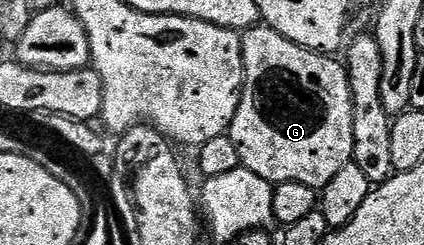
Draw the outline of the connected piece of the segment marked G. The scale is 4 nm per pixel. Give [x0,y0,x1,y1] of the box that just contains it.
[227,26,353,190]

